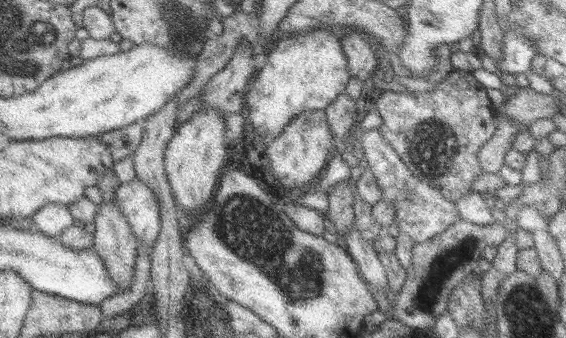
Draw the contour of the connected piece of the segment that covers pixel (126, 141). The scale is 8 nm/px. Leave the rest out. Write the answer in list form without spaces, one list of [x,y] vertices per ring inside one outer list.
[[[142,122],[129,124],[123,128],[113,130],[99,136],[101,145],[107,146],[111,161],[117,163],[125,157],[130,158],[135,148],[139,145],[142,134]]]

